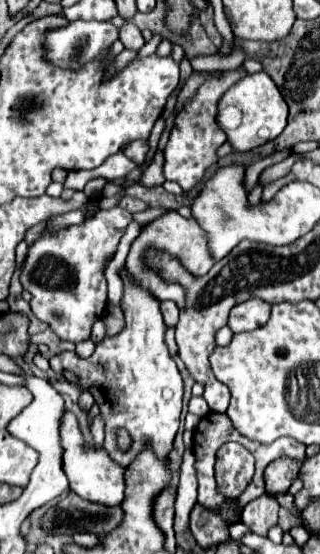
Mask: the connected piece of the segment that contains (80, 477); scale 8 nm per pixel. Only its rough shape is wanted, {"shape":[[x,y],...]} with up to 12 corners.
{"shape":[[63,415],[63,471],[71,491],[103,505],[125,497],[125,467],[83,443]]}

